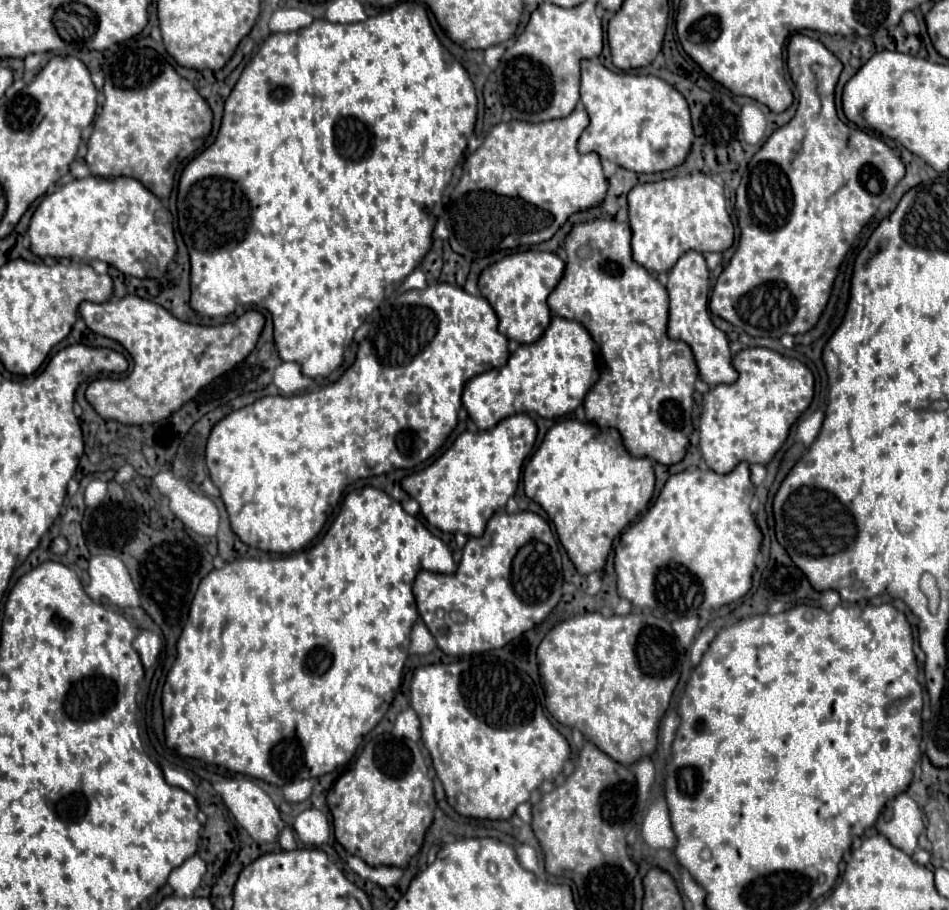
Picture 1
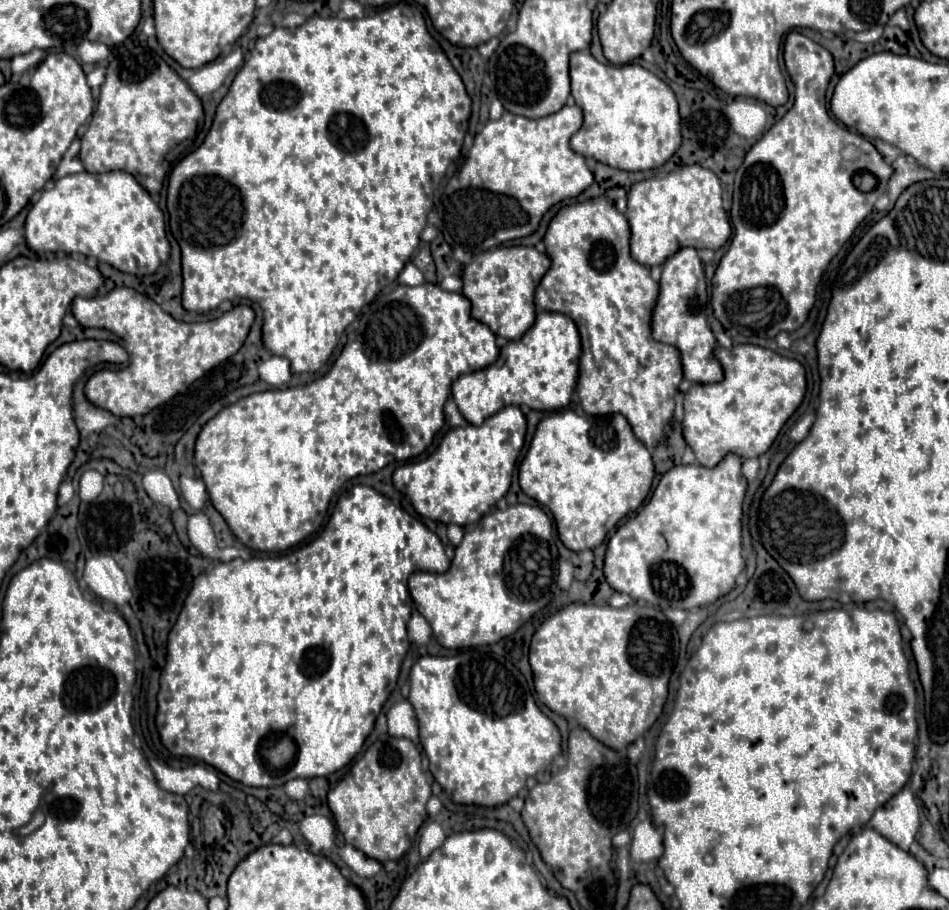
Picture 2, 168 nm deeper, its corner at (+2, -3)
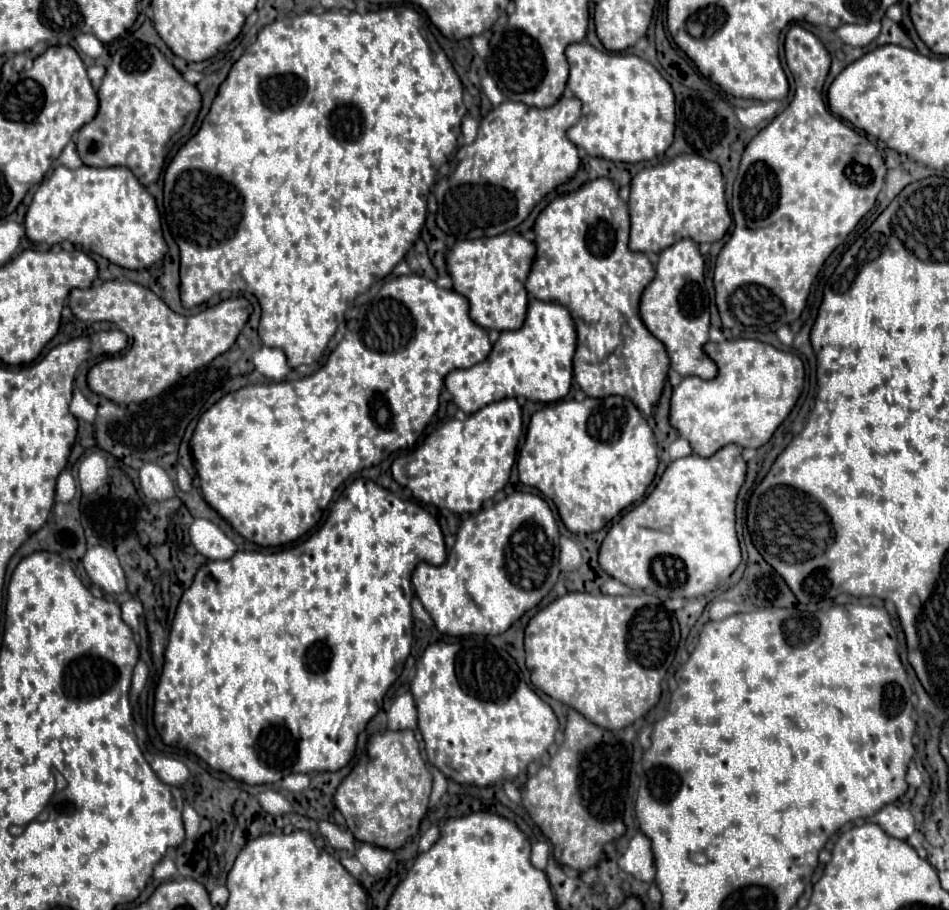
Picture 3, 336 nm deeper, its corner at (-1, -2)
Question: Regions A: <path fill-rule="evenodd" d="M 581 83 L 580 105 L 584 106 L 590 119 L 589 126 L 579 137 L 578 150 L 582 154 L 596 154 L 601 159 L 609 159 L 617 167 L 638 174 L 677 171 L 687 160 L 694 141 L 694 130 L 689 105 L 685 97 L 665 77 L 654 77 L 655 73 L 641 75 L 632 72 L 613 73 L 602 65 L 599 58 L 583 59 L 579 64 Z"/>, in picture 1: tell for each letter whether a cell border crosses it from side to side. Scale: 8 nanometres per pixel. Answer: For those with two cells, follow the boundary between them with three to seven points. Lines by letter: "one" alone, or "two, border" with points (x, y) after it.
A: one

